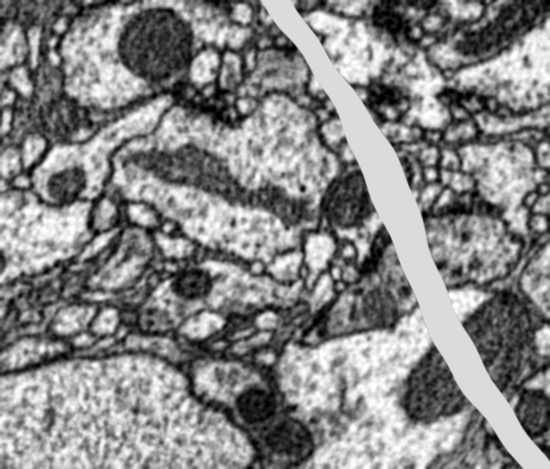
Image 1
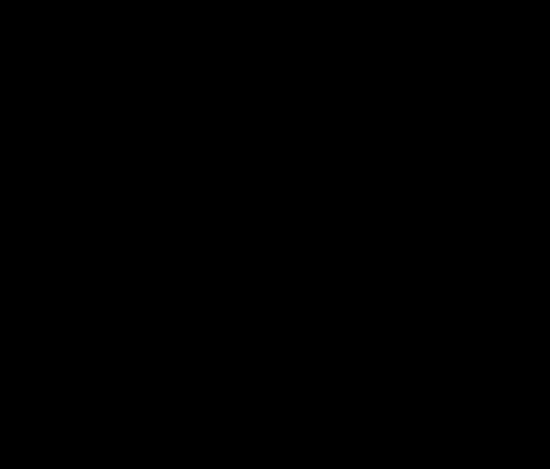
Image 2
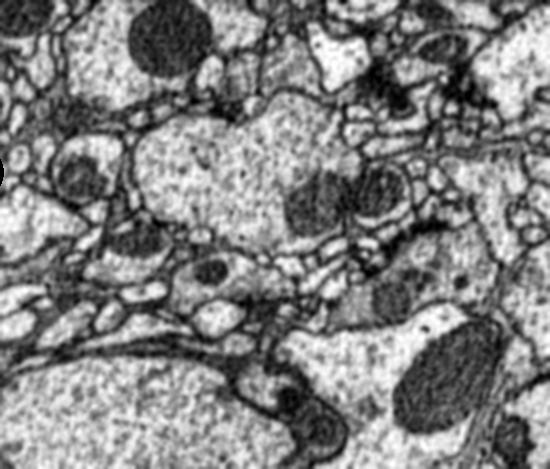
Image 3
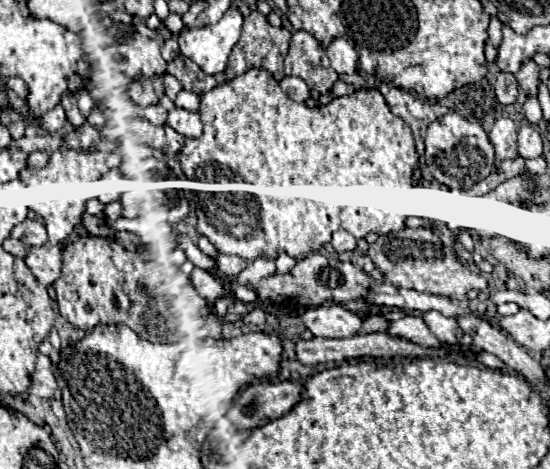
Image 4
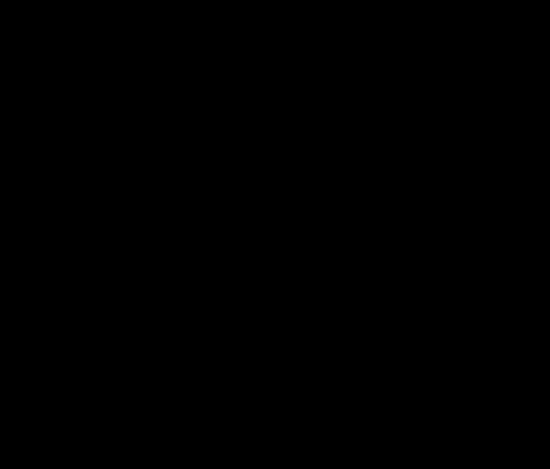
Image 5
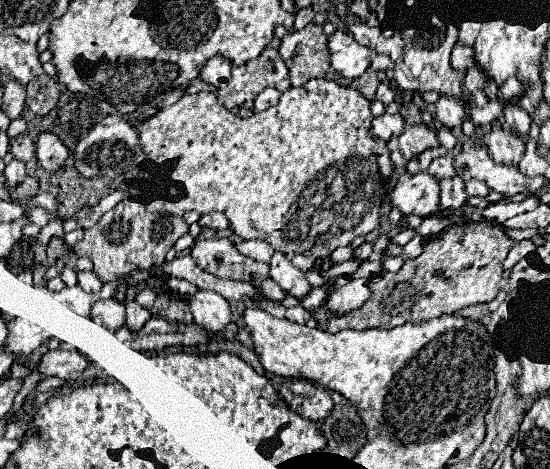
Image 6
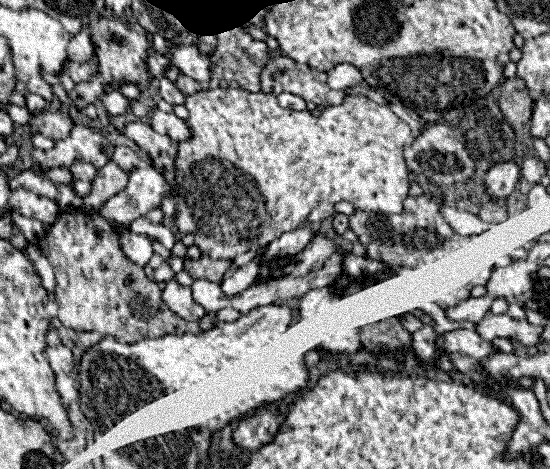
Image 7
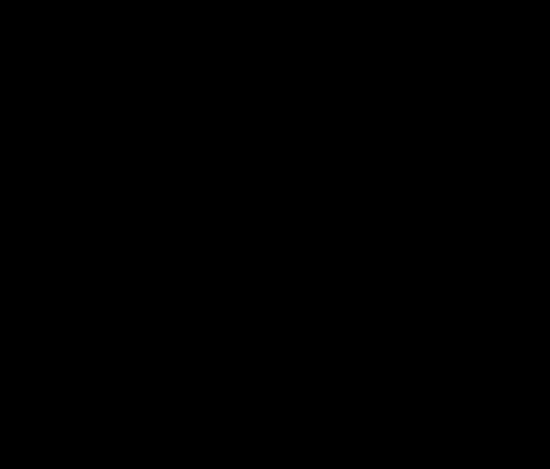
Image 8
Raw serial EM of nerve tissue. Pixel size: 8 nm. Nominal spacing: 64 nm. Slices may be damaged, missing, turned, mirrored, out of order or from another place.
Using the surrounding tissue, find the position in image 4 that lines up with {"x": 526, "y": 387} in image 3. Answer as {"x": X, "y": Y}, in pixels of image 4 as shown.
{"x": 24, "y": 410}

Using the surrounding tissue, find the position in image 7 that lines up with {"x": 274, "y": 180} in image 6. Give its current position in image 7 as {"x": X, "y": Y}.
{"x": 284, "y": 175}

